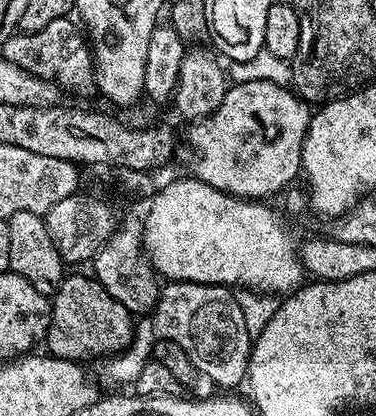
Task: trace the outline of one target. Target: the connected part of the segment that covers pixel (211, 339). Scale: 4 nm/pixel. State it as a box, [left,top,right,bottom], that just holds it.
[101,281,252,387]

